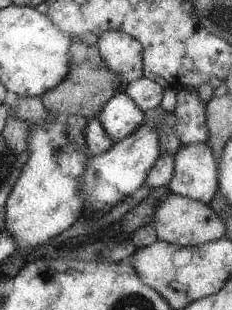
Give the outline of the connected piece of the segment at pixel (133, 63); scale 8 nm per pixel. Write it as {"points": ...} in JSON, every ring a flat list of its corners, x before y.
{"points":[[104,31,96,45,102,59,120,79,123,87,144,78,143,49,137,39,124,31]]}

